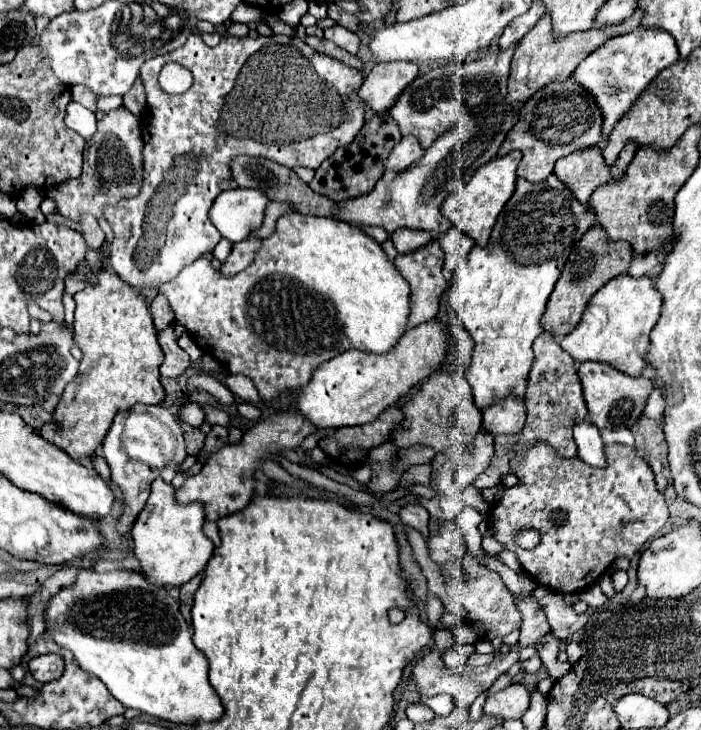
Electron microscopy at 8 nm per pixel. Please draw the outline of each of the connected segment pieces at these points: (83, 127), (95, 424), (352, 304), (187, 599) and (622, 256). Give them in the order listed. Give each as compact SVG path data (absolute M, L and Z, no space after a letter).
M70 102L68 112L66 112L66 126L78 132L80 136L84 136L86 140L90 140L96 134L98 124L96 124L96 116L92 110L84 108L78 102Z
M112 270L96 274L96 284L88 282L84 290L74 294L74 300L74 342L84 352L80 374L60 396L54 420L44 424L38 434L56 444L70 458L82 460L90 458L100 446L118 410L128 410L136 402L158 404L164 400L158 372L162 348L144 296Z
M290 212L290 214L284 214L278 218L274 234L268 240L264 240L264 246L260 246L260 254L256 256L256 262L252 262L252 266L248 266L246 270L242 270L234 276L224 276L224 274L220 274L220 270L212 268L210 260L198 258L196 262L186 266L174 280L164 282L158 288L158 292L168 298L170 308L176 314L176 322L186 328L186 332L194 338L194 342L202 348L202 352L220 360L220 364L230 374L244 374L244 376L252 378L252 382L258 388L260 398L264 402L278 398L284 390L294 390L294 388L306 384L312 370L318 364L322 364L322 362L326 362L326 360L330 360L330 358L334 358L340 352L346 352L350 348L370 352L370 354L390 352L398 344L402 334L408 330L408 314L410 314L410 286L402 278L402 274L398 274L394 262L386 256L386 252L382 250L382 246L374 238L366 236L364 232L360 232L360 228L356 228L348 222L334 220L334 218L332 220L330 218L308 218L308 216L302 216L296 212Z
M198 574L196 578L192 578L190 582L186 582L186 584L182 584L180 586L180 610L182 610L182 616L186 618L186 620L190 620L190 608L192 608L192 598L194 598L194 594L196 594L196 590L198 590L198 586L200 586L200 582L202 582L202 574Z
M592 226L588 230L588 234L584 234L584 238L574 246L574 250L568 256L568 262L554 286L554 292L550 294L546 312L542 316L544 332L558 334L558 336L566 336L568 332L572 332L578 326L578 322L582 320L590 298L602 286L606 286L612 278L624 274L630 266L630 260L632 260L632 248L628 246L628 242L610 244L604 230L600 226Z

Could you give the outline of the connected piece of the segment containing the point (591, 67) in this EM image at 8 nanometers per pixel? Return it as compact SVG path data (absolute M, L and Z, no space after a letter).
M640 26L632 34L624 34L624 38L612 38L612 42L606 42L600 46L600 50L592 52L578 64L572 78L594 96L602 112L602 144L608 140L618 120L636 104L652 78L656 78L664 68L676 64L678 60L678 46L668 32Z

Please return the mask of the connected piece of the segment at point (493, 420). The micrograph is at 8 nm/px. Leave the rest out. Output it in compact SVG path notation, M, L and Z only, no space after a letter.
M506 398L488 410L482 410L482 430L490 436L516 436L522 432L526 422L524 400Z

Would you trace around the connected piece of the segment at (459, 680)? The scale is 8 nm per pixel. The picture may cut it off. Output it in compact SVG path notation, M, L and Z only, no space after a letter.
M436 630L436 636L434 636L434 650L414 666L414 682L416 682L416 686L418 686L418 692L424 694L424 696L436 696L436 694L442 694L442 692L450 694L450 696L454 698L454 704L456 704L458 708L470 708L470 704L476 700L476 696L478 696L480 692L488 690L488 688L492 686L492 682L494 682L502 672L508 672L508 668L518 662L520 650L522 650L522 644L516 642L514 646L510 646L510 650L508 650L506 654L502 654L502 652L496 654L494 660L492 660L490 664L486 664L486 666L478 666L478 668L470 668L470 666L446 668L446 666L442 666L440 656L451 648L453 643L454 639L450 630Z

